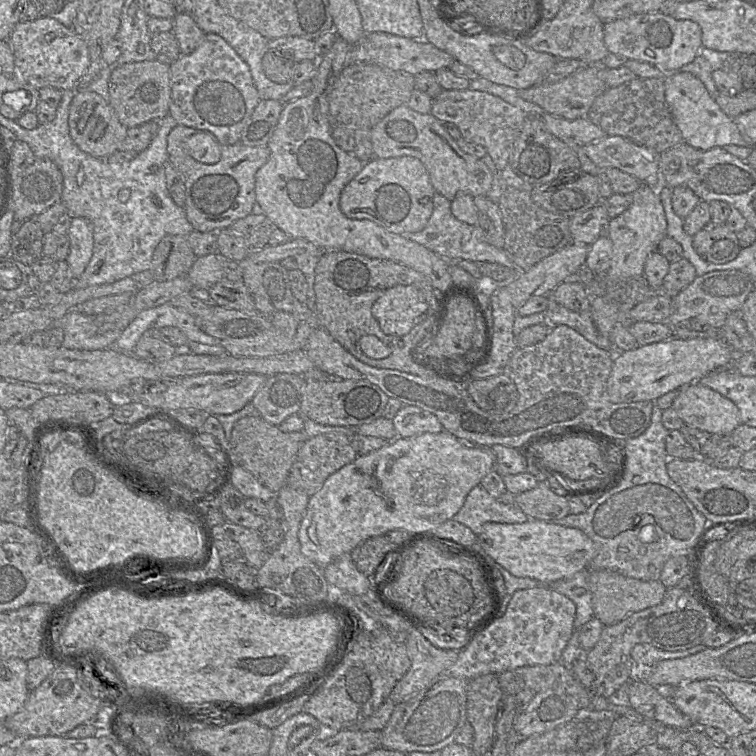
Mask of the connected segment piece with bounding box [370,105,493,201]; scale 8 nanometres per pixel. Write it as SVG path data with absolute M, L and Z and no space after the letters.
M407 105L395 108L370 129L374 158L412 156L419 159L429 174L435 192L449 201L452 201L458 194L468 194L473 197L487 196L492 185L493 173L481 159L463 152L444 129L442 123L449 122L440 122L433 115L418 113Z

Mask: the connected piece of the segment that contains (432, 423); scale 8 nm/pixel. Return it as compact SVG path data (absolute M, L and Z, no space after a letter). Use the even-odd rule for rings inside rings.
M403 405L392 422L397 436L402 438L426 432L439 433L444 430L435 415L411 405Z

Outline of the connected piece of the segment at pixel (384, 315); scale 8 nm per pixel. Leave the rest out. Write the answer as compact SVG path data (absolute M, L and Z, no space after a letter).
M396 285L385 290L371 307L381 330L391 336L404 336L427 311L427 303L413 285Z

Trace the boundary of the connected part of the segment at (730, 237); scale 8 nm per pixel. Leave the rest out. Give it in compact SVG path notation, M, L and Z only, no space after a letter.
M712 221L692 236L692 243L704 260L715 264L734 260L742 249L736 233L726 223Z

